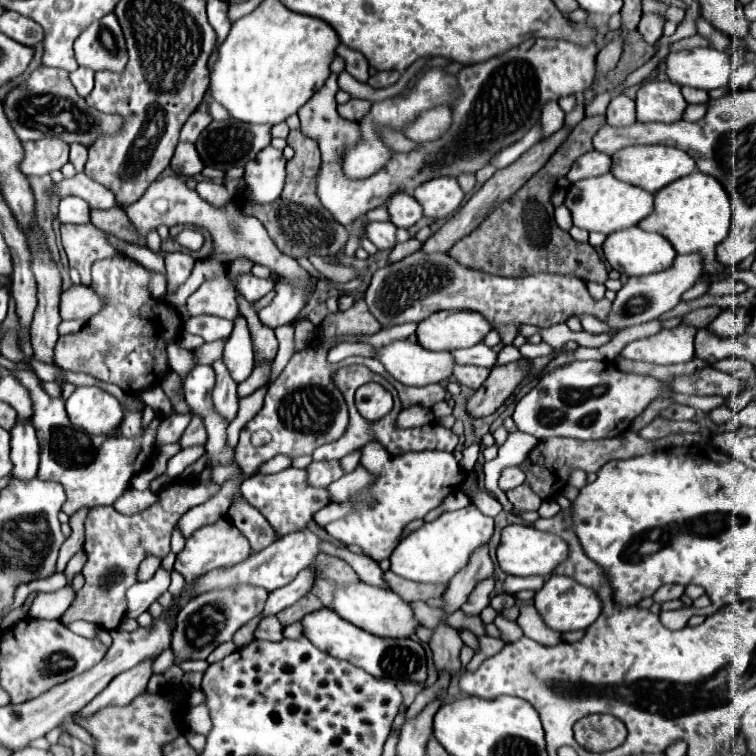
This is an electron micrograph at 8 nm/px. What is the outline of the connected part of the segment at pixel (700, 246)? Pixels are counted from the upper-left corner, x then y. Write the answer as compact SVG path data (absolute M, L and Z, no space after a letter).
M694 170L688 176L682 176L670 182L668 186L664 186L662 190L658 190L654 194L652 214L640 220L638 226L646 232L662 234L678 254L686 254L686 252L716 248L722 242L722 238L726 238L728 234L730 216L732 208L722 184L716 178Z

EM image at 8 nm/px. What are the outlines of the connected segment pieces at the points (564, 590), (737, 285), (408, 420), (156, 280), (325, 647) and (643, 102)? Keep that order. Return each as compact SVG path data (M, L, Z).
M550 576L534 596L534 606L542 620L556 632L564 634L570 630L584 630L600 616L600 600L596 592L578 584L568 576Z
M720 280L720 282L712 282L708 294L714 296L724 296L724 294L740 294L746 292L748 286L742 280Z
M412 406L412 408L406 408L398 414L396 418L398 426L400 428L416 428L416 426L424 426L428 422L434 420L434 414L432 410L428 408L422 408L422 406Z
M150 270L150 292L152 292L152 296L154 298L164 298L164 294L166 294L166 278L162 276L162 274L158 274L158 272L152 272Z
M328 608L314 610L306 614L302 620L302 634L322 652L328 652L334 658L348 660L350 664L356 664L358 668L366 670L368 674L376 678L386 678L394 682L424 682L426 680L426 652L418 640L404 638L404 640L384 640L378 636L372 636L358 626L344 622L336 612Z
M670 80L644 82L636 94L636 120L674 124L682 120L686 106L680 86Z

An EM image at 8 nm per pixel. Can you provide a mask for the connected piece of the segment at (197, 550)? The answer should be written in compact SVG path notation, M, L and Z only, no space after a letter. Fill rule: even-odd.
M220 518L214 524L206 524L202 528L198 528L190 538L186 538L184 550L176 554L174 570L180 572L186 580L186 586L192 588L194 582L198 578L202 578L204 574L208 574L210 570L230 568L230 566L246 560L250 554L252 554L252 548L248 544L248 540L242 536L242 532L228 518Z

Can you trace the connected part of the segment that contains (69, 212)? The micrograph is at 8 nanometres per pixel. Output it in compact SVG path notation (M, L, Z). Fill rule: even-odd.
M68 196L66 202L60 202L58 212L60 222L76 222L76 224L90 224L90 208L82 198Z

